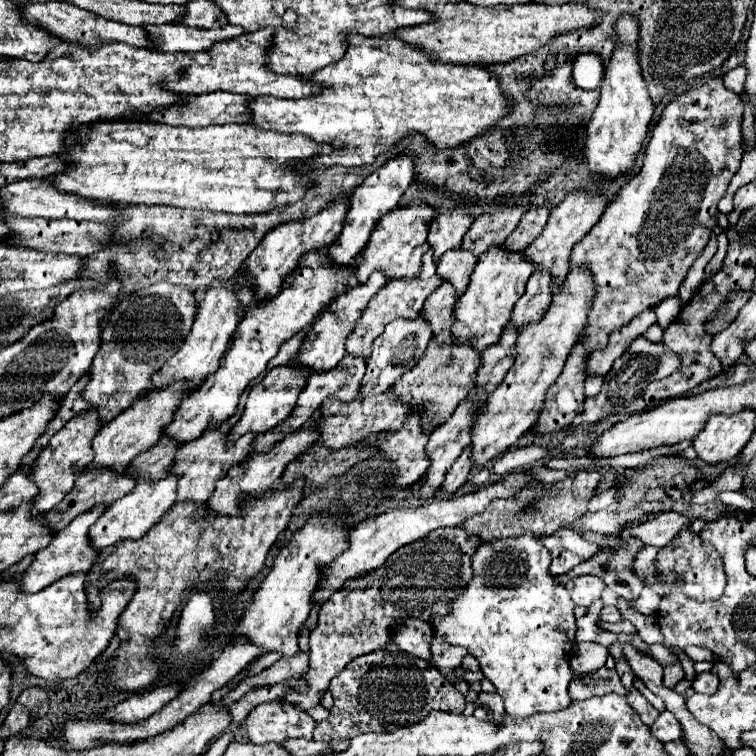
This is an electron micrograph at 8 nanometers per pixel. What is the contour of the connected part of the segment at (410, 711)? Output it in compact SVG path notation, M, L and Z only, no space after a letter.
M395 648L377 650L351 660L351 664L331 680L329 692L333 694L335 706L329 718L315 726L315 740L355 738L363 732L395 732L395 728L423 720L433 710L461 714L465 708L463 694L457 692L435 666Z

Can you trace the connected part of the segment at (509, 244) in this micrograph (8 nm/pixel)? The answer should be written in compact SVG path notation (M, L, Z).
M541 208L541 210L529 210L521 222L517 224L517 228L509 234L509 238L505 240L505 250L511 252L523 252L545 228L545 222L549 218L549 208Z

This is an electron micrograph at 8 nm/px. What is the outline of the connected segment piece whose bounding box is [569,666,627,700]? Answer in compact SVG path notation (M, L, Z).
M605 666L601 670L597 670L595 674L585 676L583 680L573 680L569 692L571 692L573 700L587 700L587 698L593 698L593 696L605 696L609 692L623 694L623 696L627 694L617 672L607 670Z

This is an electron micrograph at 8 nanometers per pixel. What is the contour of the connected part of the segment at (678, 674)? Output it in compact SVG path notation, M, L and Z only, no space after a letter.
M671 664L671 666L665 666L663 674L665 674L663 682L667 684L667 688L673 688L679 680L683 680L683 678L685 678L685 672L683 672L681 664Z

